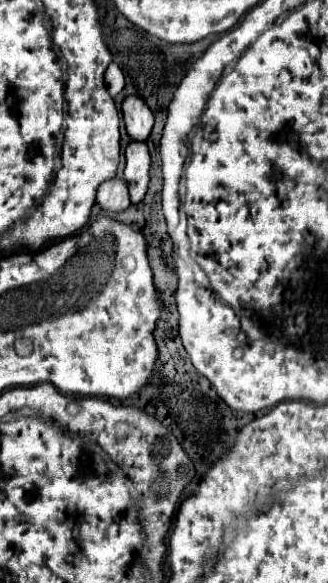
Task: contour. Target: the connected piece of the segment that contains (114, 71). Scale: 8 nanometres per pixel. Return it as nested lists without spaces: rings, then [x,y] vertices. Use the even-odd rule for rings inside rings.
[[[110,63],[110,65],[108,65],[104,81],[106,81],[108,93],[110,93],[112,97],[116,97],[116,95],[124,89],[124,73],[120,71],[120,67],[118,67],[116,63]]]

